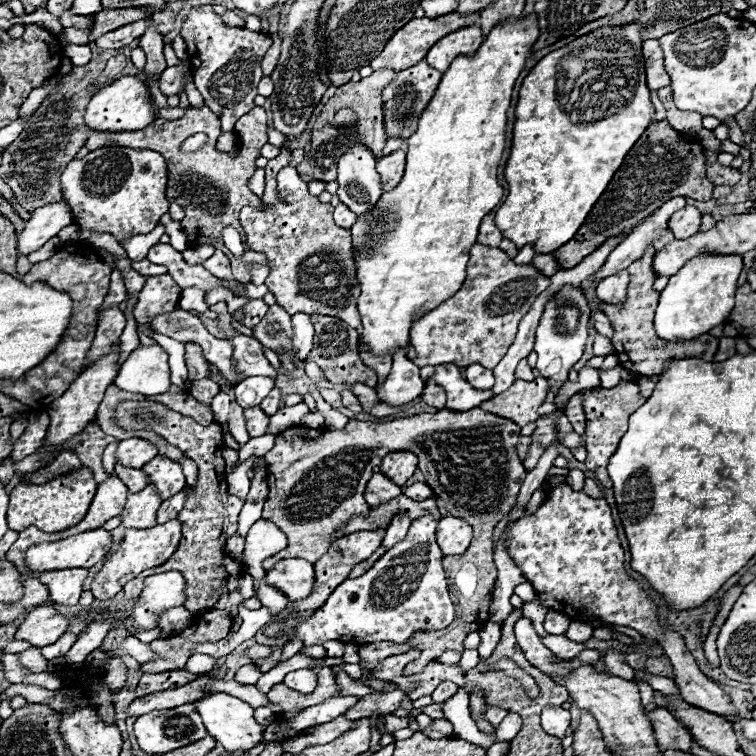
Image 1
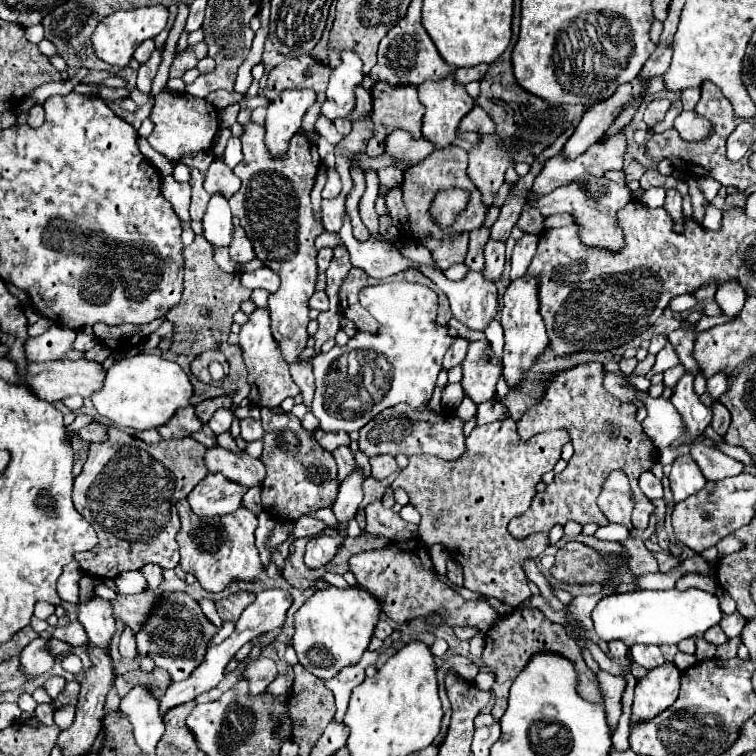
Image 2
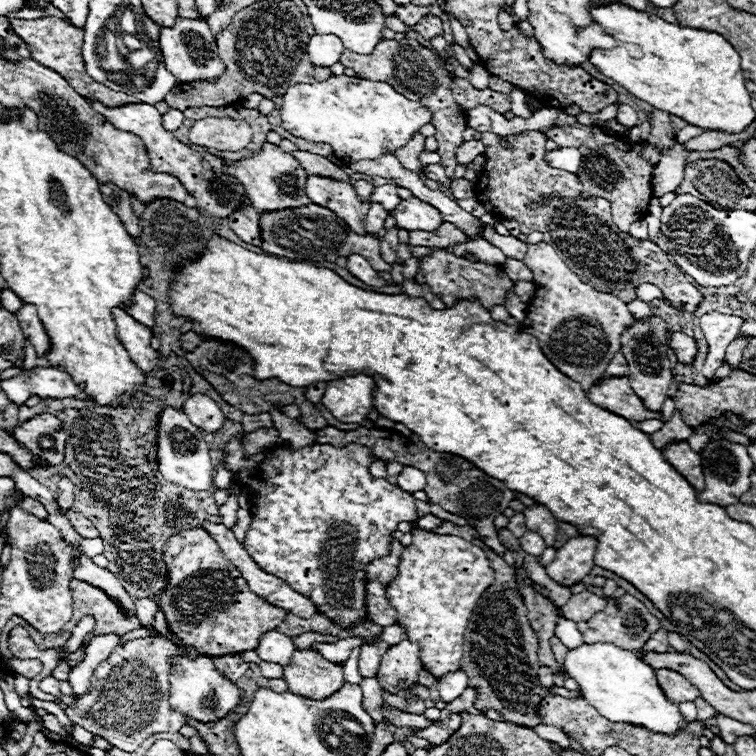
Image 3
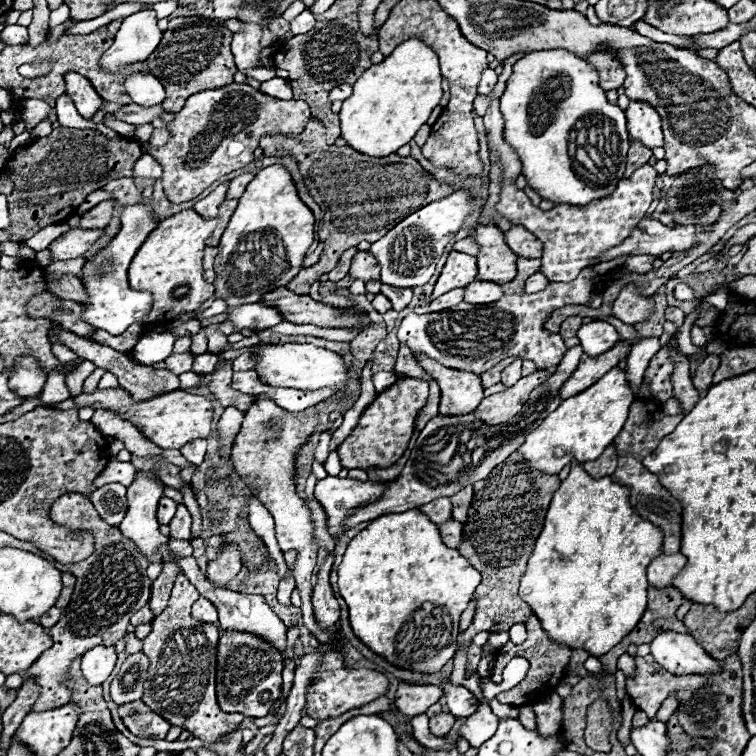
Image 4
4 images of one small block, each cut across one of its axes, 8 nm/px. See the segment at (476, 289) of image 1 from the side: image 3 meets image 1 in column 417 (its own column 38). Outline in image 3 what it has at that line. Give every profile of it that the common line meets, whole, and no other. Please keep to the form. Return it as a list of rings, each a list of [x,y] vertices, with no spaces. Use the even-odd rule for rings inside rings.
[[[24,304],[24,306],[18,310],[16,318],[18,318],[18,322],[20,322],[20,328],[22,328],[24,334],[32,340],[32,344],[36,346],[36,350],[38,350],[38,354],[40,354],[38,360],[36,360],[36,364],[38,364],[38,366],[50,366],[48,360],[46,360],[46,352],[48,352],[48,348],[50,348],[50,338],[46,336],[46,330],[44,330],[44,326],[42,326],[38,314],[36,314],[36,306]]]

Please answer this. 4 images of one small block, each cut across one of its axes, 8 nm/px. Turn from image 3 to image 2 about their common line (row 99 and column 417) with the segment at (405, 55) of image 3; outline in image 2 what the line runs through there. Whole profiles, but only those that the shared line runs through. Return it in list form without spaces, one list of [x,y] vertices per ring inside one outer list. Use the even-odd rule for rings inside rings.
[[[398,404],[390,410],[384,410],[376,418],[372,418],[362,430],[358,438],[358,446],[368,456],[378,454],[432,454],[442,460],[458,460],[466,452],[464,442],[464,420],[460,420],[454,412],[450,412],[450,418],[446,412],[436,414],[430,410],[412,410],[412,406]]]

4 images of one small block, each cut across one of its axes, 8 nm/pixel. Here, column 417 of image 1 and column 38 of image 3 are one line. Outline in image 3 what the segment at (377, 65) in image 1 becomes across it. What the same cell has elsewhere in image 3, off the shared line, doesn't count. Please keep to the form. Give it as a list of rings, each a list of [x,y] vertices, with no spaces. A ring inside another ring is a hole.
[[[46,16],[46,18],[36,18],[36,20],[20,20],[20,18],[12,18],[10,20],[12,30],[26,42],[32,58],[42,64],[48,66],[50,70],[62,74],[62,78],[66,78],[66,82],[70,82],[70,86],[82,94],[84,98],[92,98],[108,108],[118,108],[118,106],[126,106],[130,102],[138,102],[136,98],[124,94],[124,92],[112,92],[110,88],[106,88],[104,84],[94,82],[84,68],[84,60],[82,60],[82,30],[78,30],[76,26],[72,26],[70,22],[62,20],[62,18],[54,18],[54,16]]]

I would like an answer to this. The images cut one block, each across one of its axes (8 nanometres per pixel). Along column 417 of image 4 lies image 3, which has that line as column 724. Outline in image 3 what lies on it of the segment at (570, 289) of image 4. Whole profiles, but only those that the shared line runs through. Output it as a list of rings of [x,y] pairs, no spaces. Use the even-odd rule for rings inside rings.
[[[710,312],[700,318],[700,328],[702,328],[706,342],[708,342],[708,348],[710,348],[706,362],[702,366],[702,374],[706,378],[712,378],[716,368],[722,366],[726,346],[736,338],[740,326],[742,326],[742,318],[732,316],[732,314]]]

